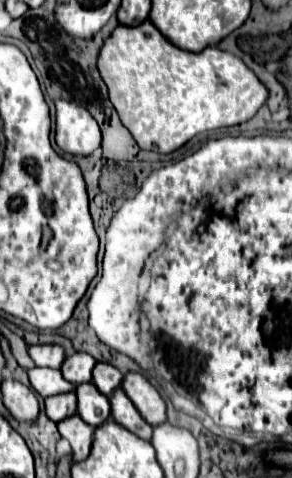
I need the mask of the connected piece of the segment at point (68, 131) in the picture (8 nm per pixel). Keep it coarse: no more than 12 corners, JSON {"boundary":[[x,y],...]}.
{"boundary":[[57,100],[55,142],[67,154],[101,146],[95,118],[79,104]]}

